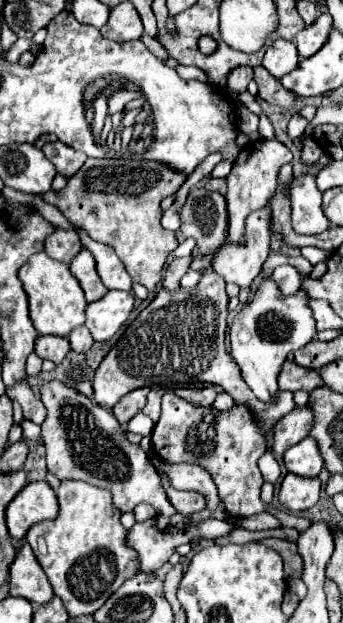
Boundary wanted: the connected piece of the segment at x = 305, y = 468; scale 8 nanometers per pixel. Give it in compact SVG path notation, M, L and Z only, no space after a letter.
M307 436L305 440L301 440L299 444L291 446L287 452L285 452L285 466L289 472L297 474L297 476L307 476L307 478L313 478L313 476L319 476L321 468L323 468L323 458L321 458L321 452L317 448L317 442L315 438Z

